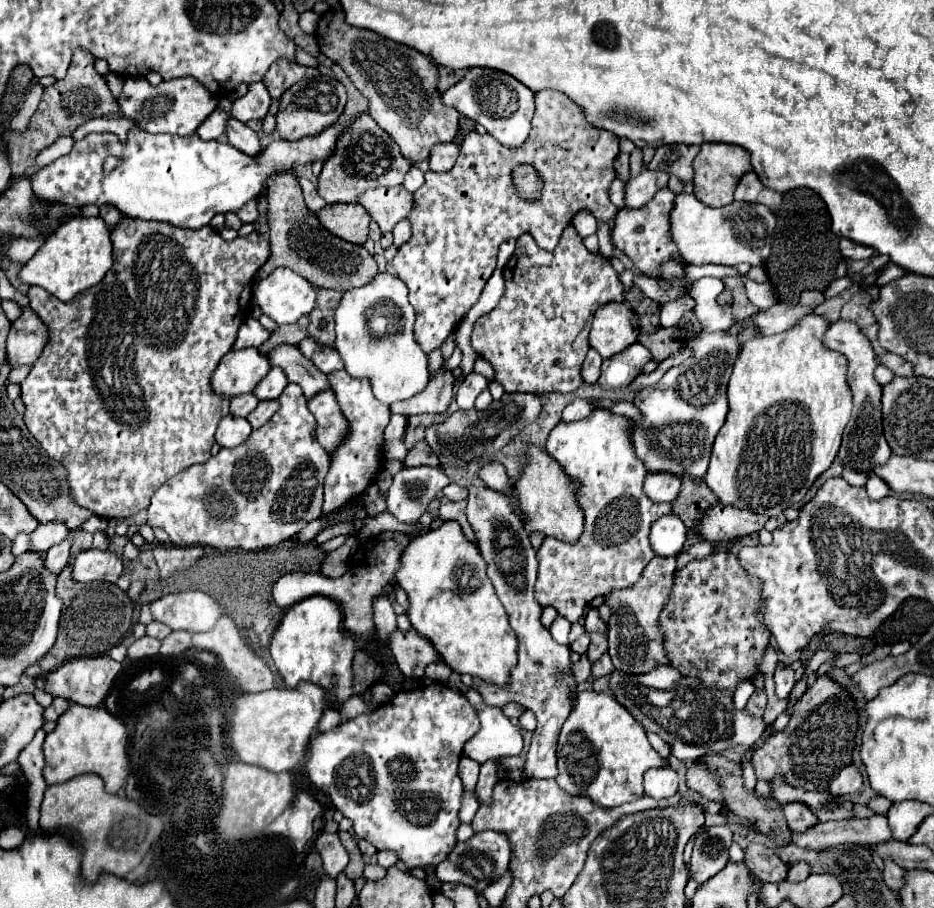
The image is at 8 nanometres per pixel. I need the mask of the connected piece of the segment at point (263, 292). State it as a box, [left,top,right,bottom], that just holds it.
[255,267,315,325]

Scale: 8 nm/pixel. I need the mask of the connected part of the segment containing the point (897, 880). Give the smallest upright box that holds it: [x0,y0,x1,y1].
[883,861,905,891]

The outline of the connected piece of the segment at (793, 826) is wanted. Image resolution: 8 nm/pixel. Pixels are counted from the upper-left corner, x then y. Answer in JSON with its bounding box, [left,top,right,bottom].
[783,803,817,833]

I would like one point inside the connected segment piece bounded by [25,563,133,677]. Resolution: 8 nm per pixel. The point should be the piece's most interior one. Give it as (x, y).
(96, 616)

